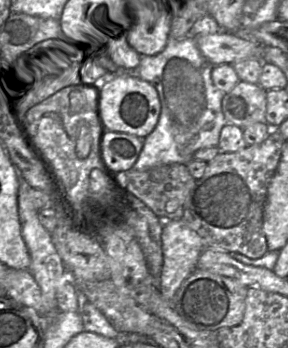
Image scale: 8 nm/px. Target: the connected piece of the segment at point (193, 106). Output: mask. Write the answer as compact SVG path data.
M194 36L171 39L159 54L141 55L141 61L134 71L106 72L110 76L131 76L147 81L158 92L161 113L154 130L144 138L143 148L132 167L145 171L150 168L169 165L188 165L196 151L202 148L218 147L220 132L227 124L222 112L224 94L217 89L211 73L213 65L201 54Z

